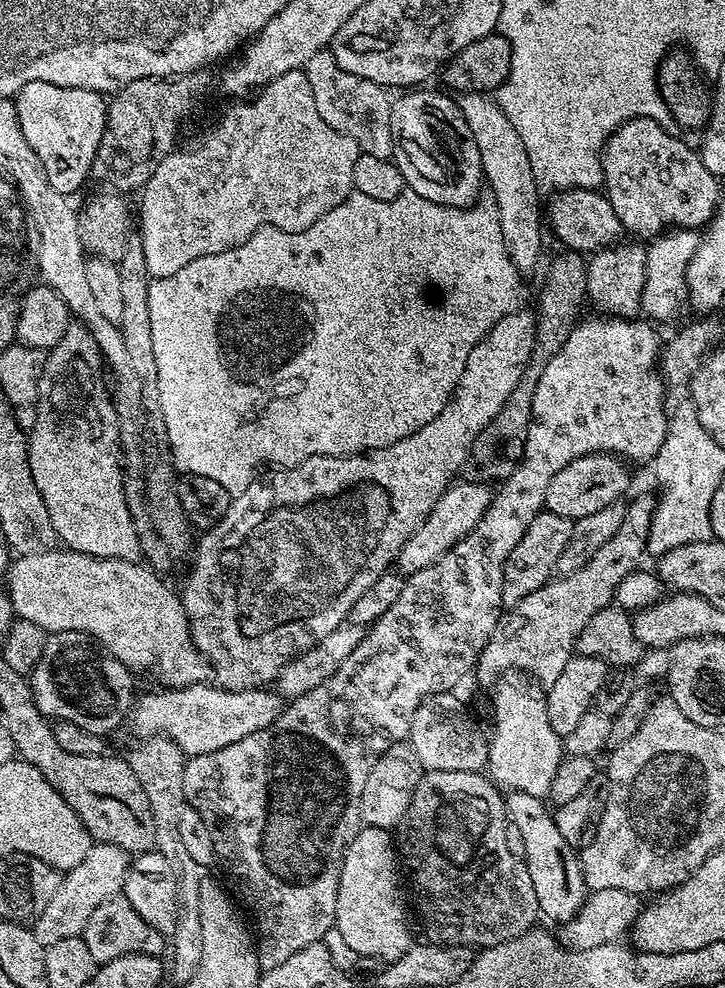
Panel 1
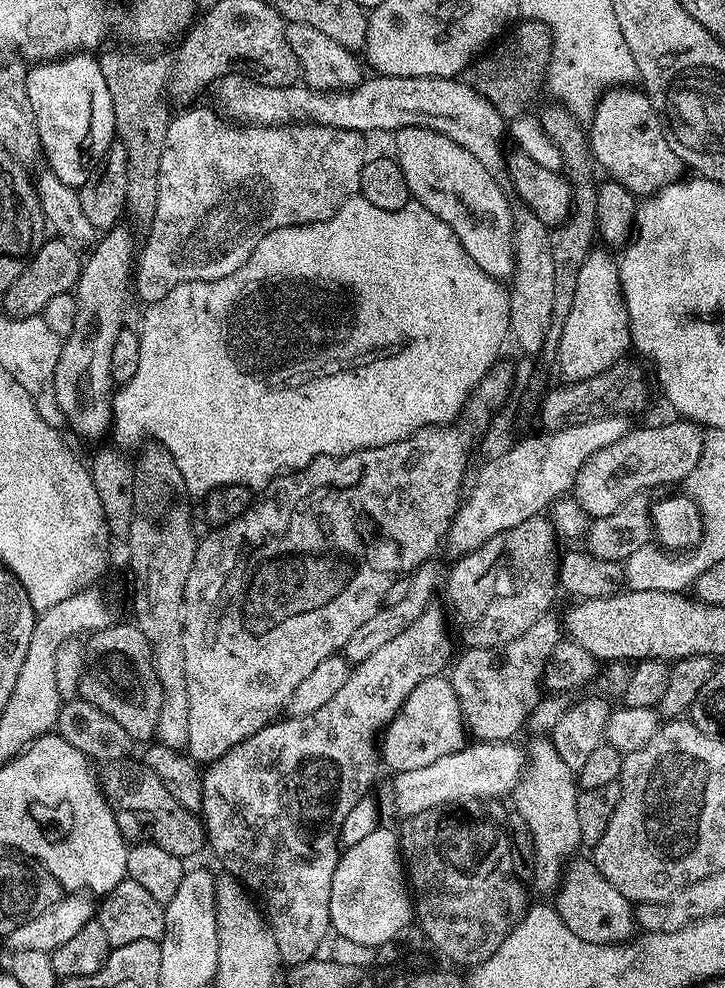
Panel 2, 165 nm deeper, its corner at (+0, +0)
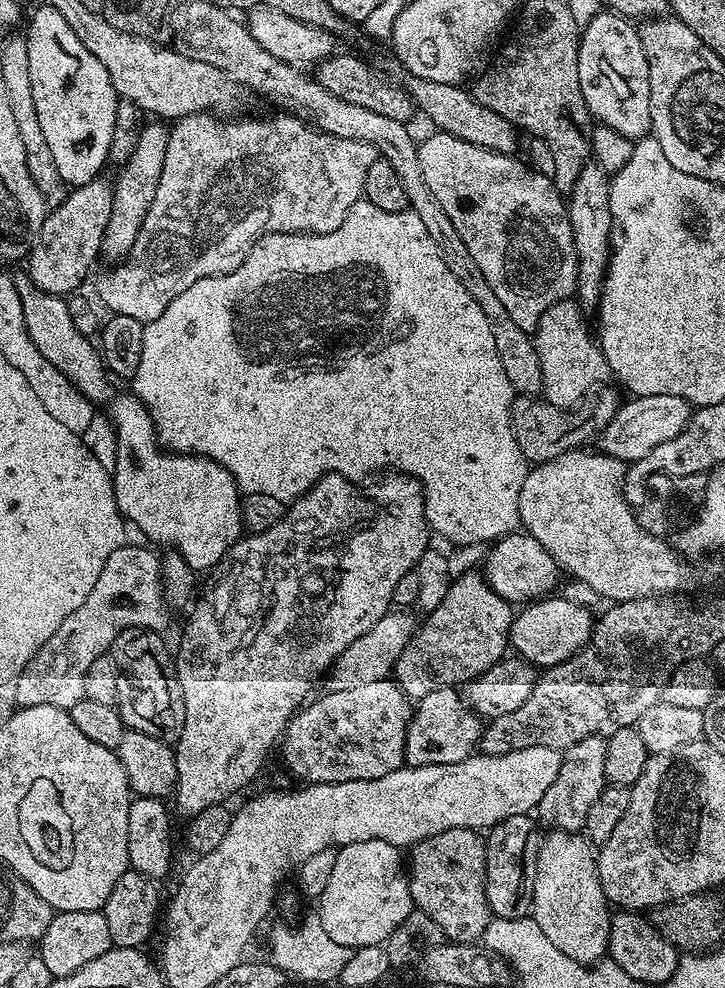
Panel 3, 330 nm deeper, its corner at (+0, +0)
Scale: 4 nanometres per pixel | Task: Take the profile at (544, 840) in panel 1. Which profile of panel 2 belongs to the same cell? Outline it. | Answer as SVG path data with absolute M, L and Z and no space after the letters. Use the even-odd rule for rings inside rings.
M575 859L562 873L560 887L554 893L554 907L562 922L578 938L595 944L622 944L633 939L632 931L638 925L634 915L633 901L628 900L592 863L591 859Z

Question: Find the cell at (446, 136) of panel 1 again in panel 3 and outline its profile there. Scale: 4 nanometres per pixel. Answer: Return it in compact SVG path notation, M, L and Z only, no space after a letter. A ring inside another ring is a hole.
M439 130L433 131L431 134L433 136L428 136L424 141L422 139L419 141L417 150L418 160L421 162L422 176L425 179L426 186L429 187L430 194L437 200L438 206L445 211L446 216L450 218L450 222L454 224L454 230L457 231L460 239L465 243L470 257L474 258L475 265L478 266L483 277L486 278L486 282L490 284L490 289L494 290L498 302L502 302L502 306L506 308L506 314L510 314L510 318L514 320L520 329L531 333L538 326L538 322L547 308L554 306L559 300L569 299L576 290L576 243L572 237L572 227L568 221L565 197L553 184L551 175L544 173L543 176L542 173L527 168L522 161L516 160L515 155L503 156L500 152L491 152L482 146L474 146L462 138L451 136Z

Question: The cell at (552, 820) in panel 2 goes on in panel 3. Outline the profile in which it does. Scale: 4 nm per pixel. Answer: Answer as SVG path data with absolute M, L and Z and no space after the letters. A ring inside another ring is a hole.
M552 830L543 837L540 853L536 859L536 881L532 895L531 919L538 924L542 934L549 938L567 957L580 964L597 963L606 953L609 942L609 926L612 912L602 890L602 882L596 869L597 853L583 835Z

